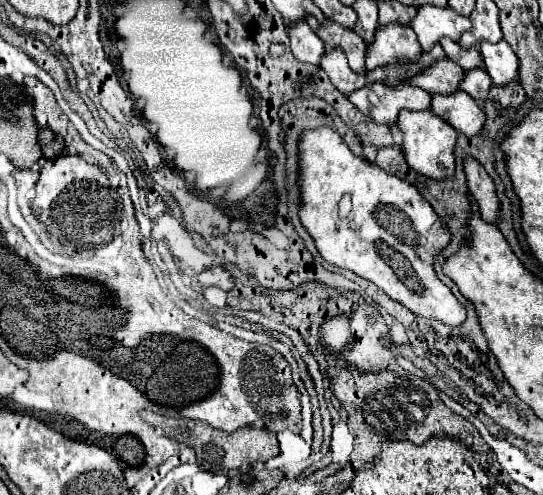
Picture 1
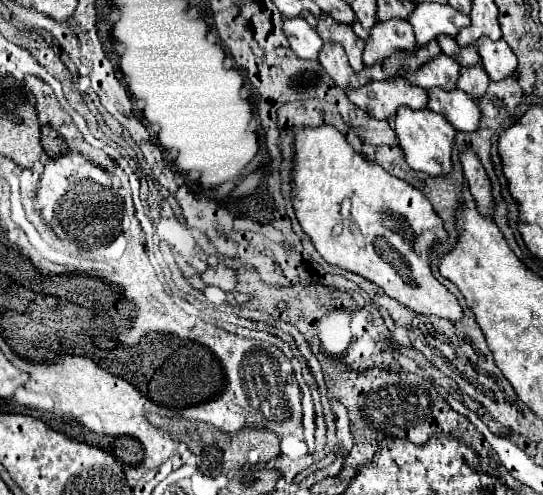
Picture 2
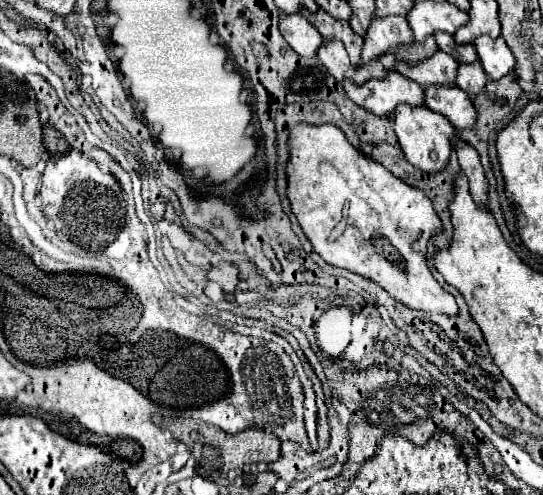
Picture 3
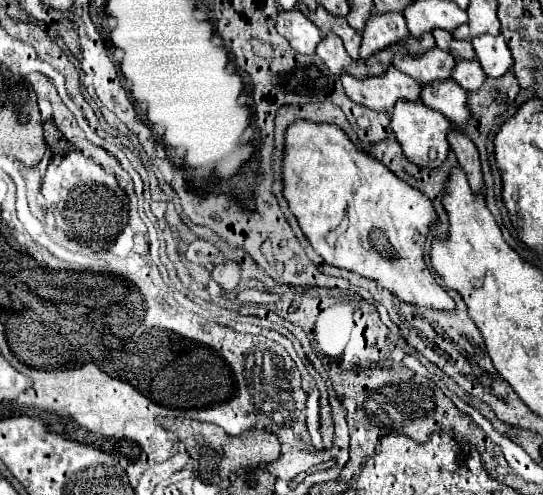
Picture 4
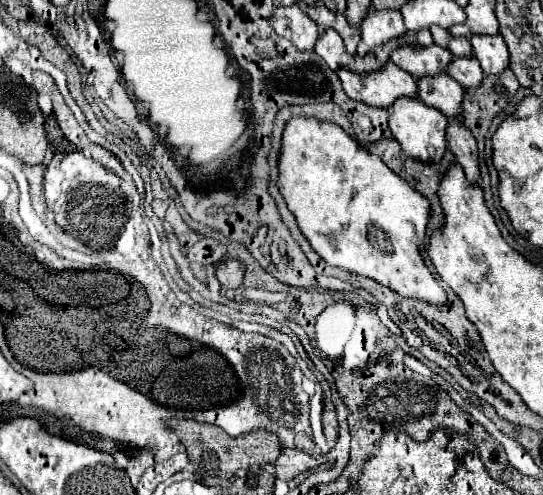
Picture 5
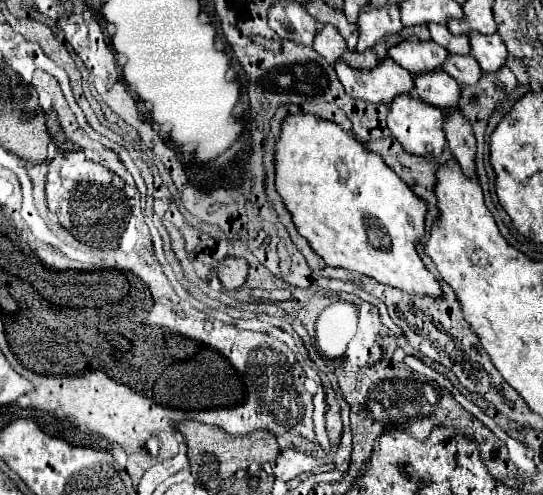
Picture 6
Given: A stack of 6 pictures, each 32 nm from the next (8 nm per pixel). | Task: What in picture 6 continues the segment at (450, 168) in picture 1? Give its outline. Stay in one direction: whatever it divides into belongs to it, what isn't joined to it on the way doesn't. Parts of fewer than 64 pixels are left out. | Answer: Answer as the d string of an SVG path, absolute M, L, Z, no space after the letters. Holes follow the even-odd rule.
M400 94L390 102L386 122L388 122L390 132L398 138L398 142L404 146L406 152L412 152L418 156L440 156L442 154L446 138L442 132L444 114L440 108L432 104L424 104L424 100L420 100L414 94Z

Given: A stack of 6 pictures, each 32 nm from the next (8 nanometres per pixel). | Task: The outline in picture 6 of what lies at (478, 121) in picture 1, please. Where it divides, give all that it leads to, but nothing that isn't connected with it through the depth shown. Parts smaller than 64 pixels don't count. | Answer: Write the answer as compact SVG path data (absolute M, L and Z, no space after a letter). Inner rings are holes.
M444 70L422 72L420 76L412 74L412 80L414 80L416 94L424 102L438 106L442 110L452 110L458 106L460 84L452 80L452 76L448 76Z

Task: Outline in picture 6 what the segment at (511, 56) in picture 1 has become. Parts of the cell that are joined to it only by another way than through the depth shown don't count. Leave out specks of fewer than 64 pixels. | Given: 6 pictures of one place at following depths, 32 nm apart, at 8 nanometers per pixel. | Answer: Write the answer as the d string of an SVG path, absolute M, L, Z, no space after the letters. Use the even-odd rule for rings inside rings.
M470 32L468 36L470 36L470 48L472 48L470 54L478 60L484 72L496 72L504 66L506 48L498 34L486 36L480 32Z

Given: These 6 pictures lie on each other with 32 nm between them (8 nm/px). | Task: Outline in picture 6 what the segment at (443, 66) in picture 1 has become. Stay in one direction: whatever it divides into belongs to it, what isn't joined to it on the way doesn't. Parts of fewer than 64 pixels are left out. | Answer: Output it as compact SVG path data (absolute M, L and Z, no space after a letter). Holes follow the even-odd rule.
M408 38L398 46L390 48L388 56L394 62L402 64L410 74L420 74L434 70L436 66L442 66L448 56L448 50L440 48L434 40L422 42L418 38Z

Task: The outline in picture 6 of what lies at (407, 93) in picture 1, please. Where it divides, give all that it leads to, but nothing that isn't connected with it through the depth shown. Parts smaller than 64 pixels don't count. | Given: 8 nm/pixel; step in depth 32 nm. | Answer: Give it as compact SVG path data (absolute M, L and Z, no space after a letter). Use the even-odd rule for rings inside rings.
M392 58L382 60L372 70L352 68L344 60L336 60L336 74L342 82L344 90L352 98L368 100L368 102L392 102L398 94L412 92L412 76Z

